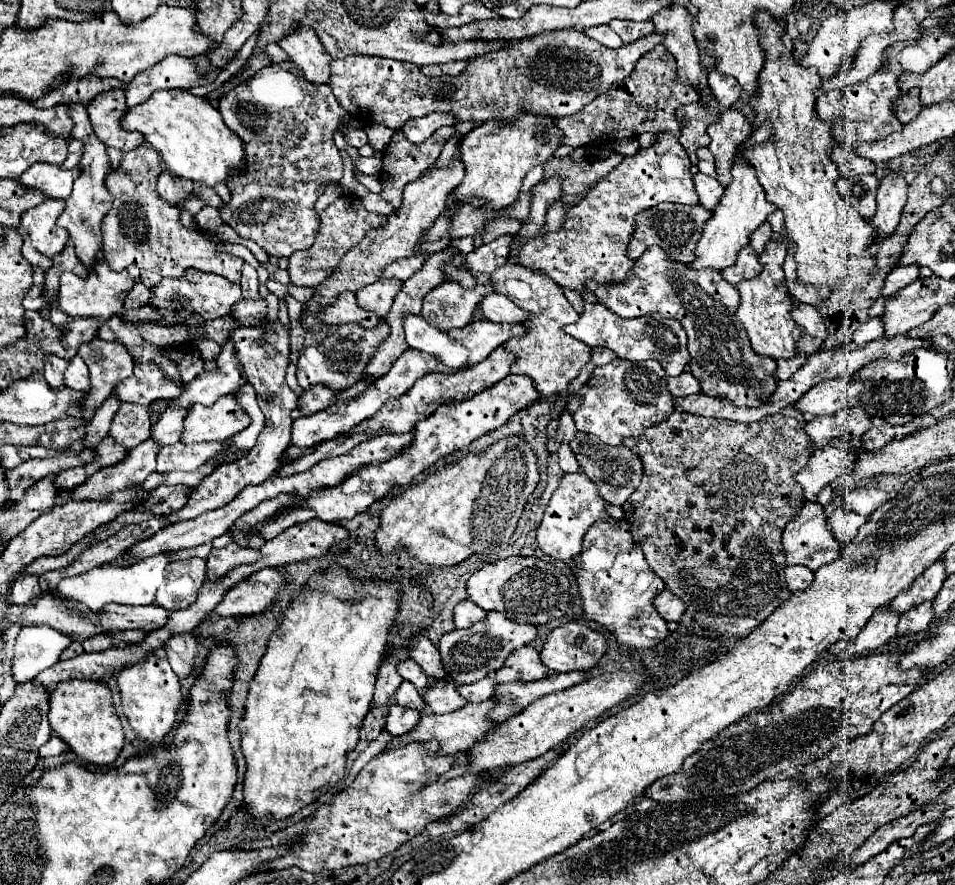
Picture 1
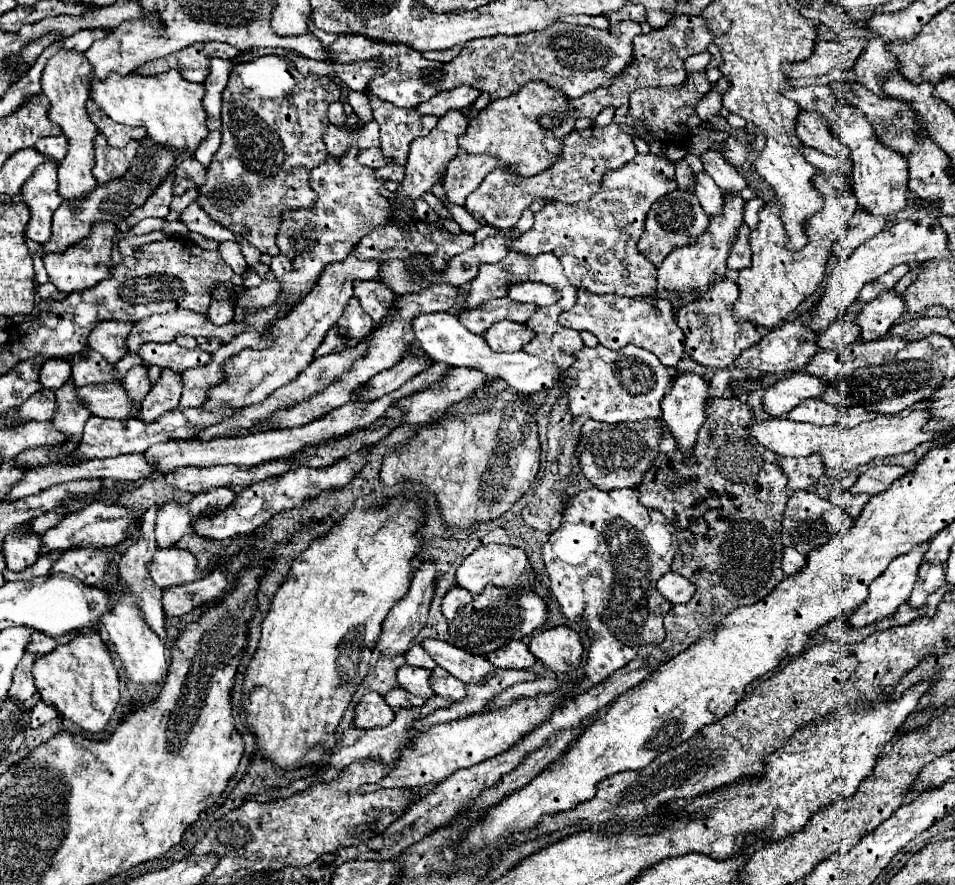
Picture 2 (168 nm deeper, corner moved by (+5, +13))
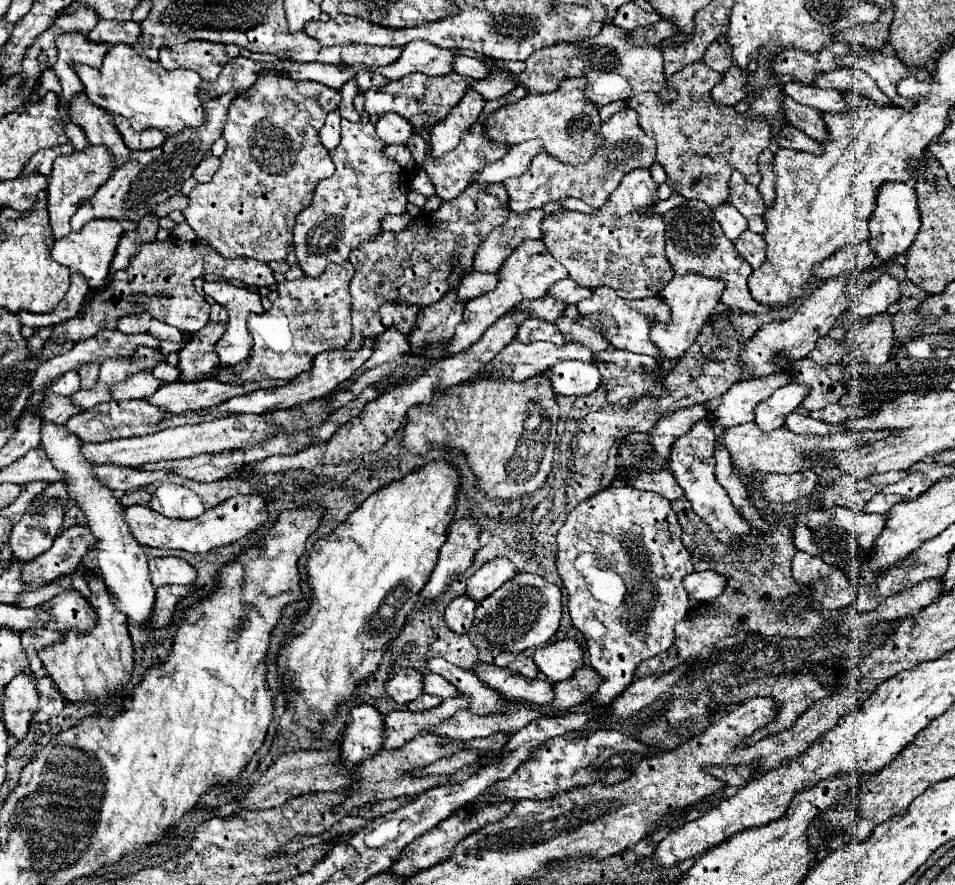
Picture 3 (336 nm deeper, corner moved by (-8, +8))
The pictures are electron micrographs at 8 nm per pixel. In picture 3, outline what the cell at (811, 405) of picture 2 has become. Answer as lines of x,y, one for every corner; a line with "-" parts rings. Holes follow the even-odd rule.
797,409
797,411
789,413
785,427
791,429
793,433
815,433
815,435
831,433
831,425
827,425
825,421
813,419
809,415
809,411
805,411
805,409

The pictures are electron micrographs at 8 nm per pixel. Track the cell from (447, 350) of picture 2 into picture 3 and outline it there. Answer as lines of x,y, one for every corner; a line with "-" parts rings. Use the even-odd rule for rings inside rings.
557,361
545,373
557,395
589,395
601,385
599,371
593,363
583,361

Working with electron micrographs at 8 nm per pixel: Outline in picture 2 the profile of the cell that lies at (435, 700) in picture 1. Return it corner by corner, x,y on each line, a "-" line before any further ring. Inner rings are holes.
404,664
398,668
396,686
410,694
416,694
416,696
424,696
424,698
432,696
430,688
428,688
428,670
416,668
410,664

